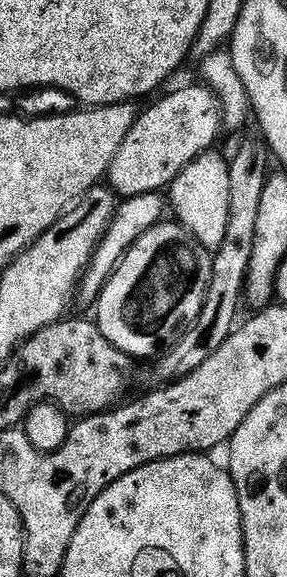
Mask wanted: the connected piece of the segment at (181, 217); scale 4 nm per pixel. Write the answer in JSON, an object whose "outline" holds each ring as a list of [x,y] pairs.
{"outline":[[[209,149],[194,156],[192,160],[166,187],[166,199],[175,222],[185,224],[192,235],[203,247],[214,249],[222,245],[222,236],[226,233],[228,216],[228,159],[220,156],[216,149]]]}

